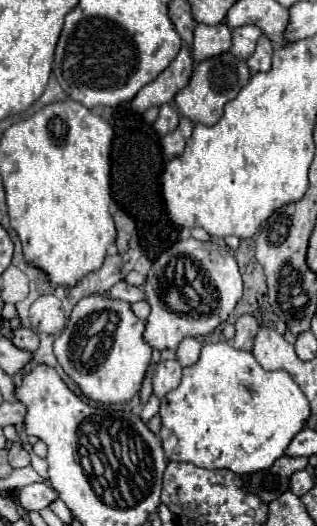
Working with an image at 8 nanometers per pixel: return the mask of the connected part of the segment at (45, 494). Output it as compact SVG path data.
M40 482L40 484L24 486L22 490L18 490L16 498L24 510L42 510L48 508L52 502L56 502L58 494L50 484Z

